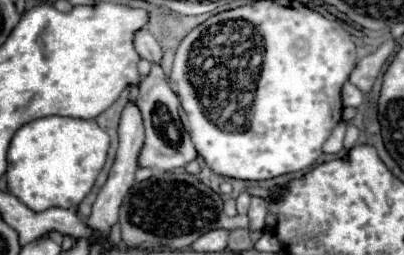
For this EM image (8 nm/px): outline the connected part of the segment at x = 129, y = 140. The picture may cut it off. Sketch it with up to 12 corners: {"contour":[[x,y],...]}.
{"contour":[[127,101],[119,149],[87,225],[109,235],[135,183],[145,143],[141,109]]}

